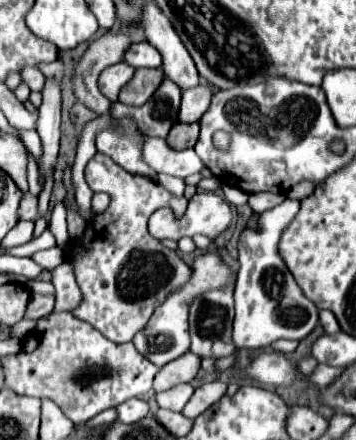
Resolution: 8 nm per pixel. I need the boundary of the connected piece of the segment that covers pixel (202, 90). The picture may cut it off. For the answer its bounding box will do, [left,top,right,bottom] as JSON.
[179,83,211,123]

